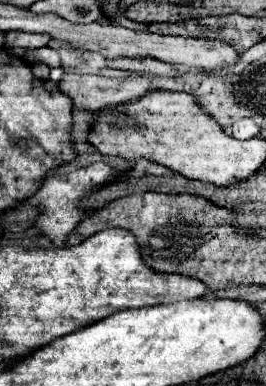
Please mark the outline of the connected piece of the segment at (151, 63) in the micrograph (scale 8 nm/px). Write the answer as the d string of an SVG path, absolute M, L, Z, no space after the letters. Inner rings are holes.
M116 57L116 59L106 59L108 67L116 69L128 69L128 71L138 71L138 73L150 73L150 75L168 75L176 77L178 71L154 57Z

